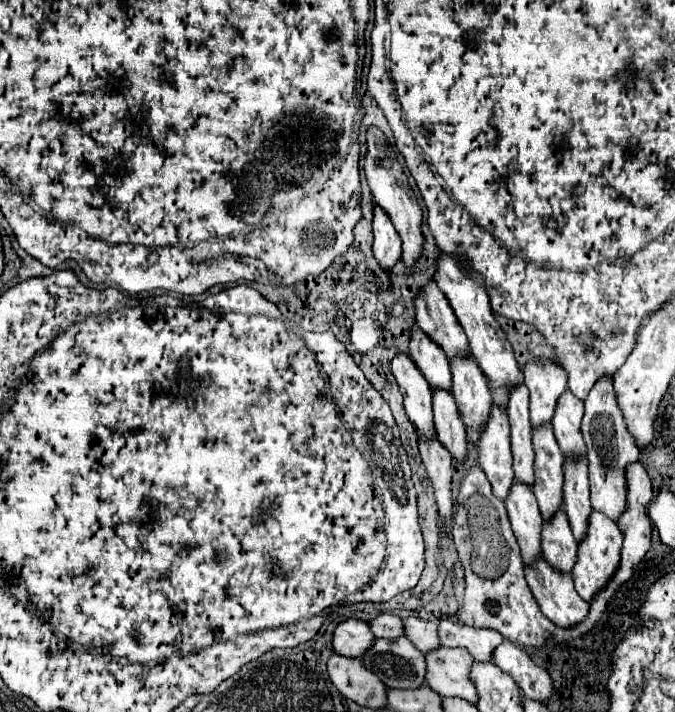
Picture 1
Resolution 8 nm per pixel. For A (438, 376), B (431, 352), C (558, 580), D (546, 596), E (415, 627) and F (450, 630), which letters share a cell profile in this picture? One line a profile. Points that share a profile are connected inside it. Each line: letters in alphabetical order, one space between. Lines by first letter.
A B
C D
E
F

